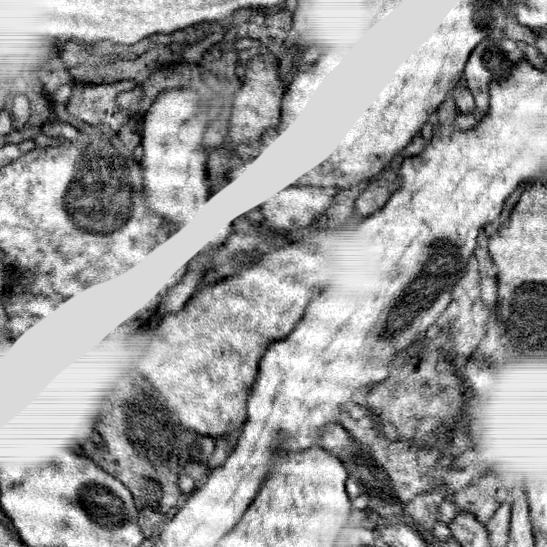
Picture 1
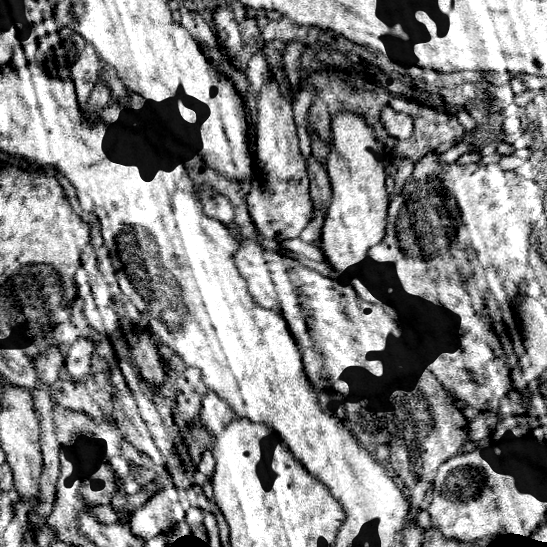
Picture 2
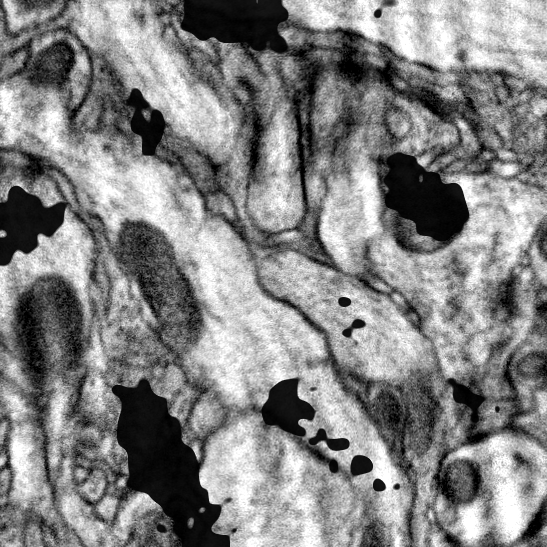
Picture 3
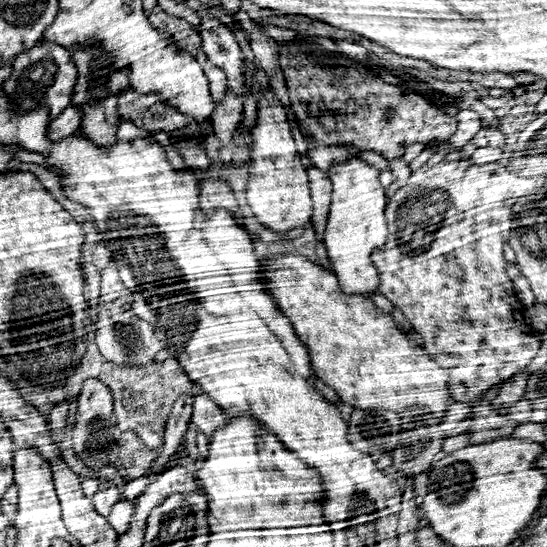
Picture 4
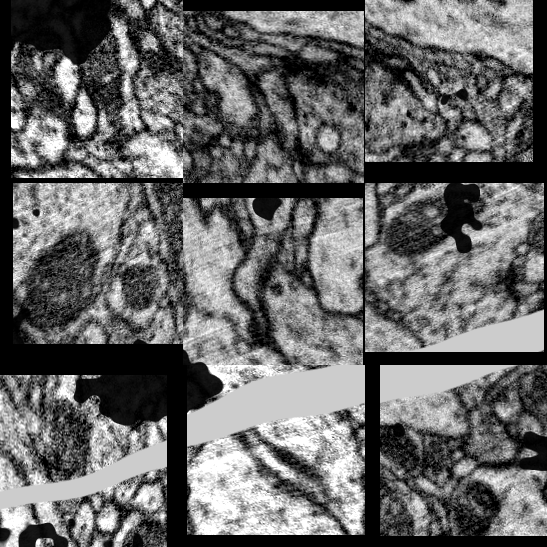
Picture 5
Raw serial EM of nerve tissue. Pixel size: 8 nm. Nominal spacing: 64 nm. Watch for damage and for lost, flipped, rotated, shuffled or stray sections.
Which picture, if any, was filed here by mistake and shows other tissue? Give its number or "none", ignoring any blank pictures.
none

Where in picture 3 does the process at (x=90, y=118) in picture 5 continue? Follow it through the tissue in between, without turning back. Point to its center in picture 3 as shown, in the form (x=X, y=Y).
(x=89, y=118)

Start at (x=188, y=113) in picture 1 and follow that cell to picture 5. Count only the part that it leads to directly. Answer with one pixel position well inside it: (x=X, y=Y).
(x=342, y=248)

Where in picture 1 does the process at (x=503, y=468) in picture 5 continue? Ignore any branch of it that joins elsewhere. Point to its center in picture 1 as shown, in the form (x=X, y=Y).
(x=57, y=500)

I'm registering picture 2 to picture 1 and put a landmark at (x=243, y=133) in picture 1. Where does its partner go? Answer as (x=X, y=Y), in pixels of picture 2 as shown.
(x=291, y=173)

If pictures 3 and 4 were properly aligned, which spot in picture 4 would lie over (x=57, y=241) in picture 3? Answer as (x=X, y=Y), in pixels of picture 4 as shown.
(x=37, y=228)

